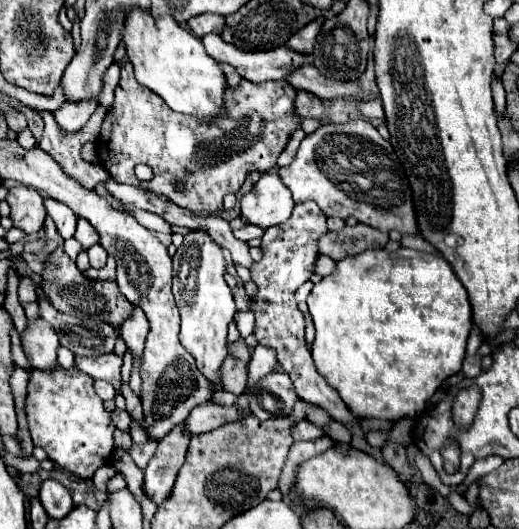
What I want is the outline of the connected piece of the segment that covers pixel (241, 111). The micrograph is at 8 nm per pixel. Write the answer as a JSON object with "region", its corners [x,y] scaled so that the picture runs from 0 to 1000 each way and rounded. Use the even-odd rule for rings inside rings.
{"region":[[[239,119],[220,195],[181,270],[185,289],[220,342],[316,369],[370,403],[412,403],[428,395],[435,365],[455,365],[466,353],[478,327],[513,327],[532,312],[559,255],[578,244],[582,221],[566,206],[566,183],[570,172],[543,153],[489,161],[466,149],[459,164],[439,164],[432,176],[435,217],[382,233],[366,217],[335,217],[304,180],[258,149],[254,119]],[[266,308],[297,323],[293,342],[266,342],[258,331]],[[347,338],[355,361],[339,361]]]}

